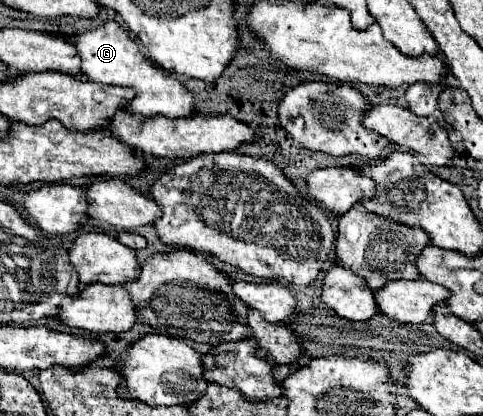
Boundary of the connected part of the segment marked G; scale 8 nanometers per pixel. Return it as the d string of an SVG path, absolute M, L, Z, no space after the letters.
M107 23L93 31L85 31L69 37L69 41L77 47L83 61L83 75L95 83L109 83L121 87L133 87L137 97L127 105L129 111L143 117L187 117L195 113L193 93L177 81L173 75L165 73L161 67L149 63L139 49L139 45L115 23Z

